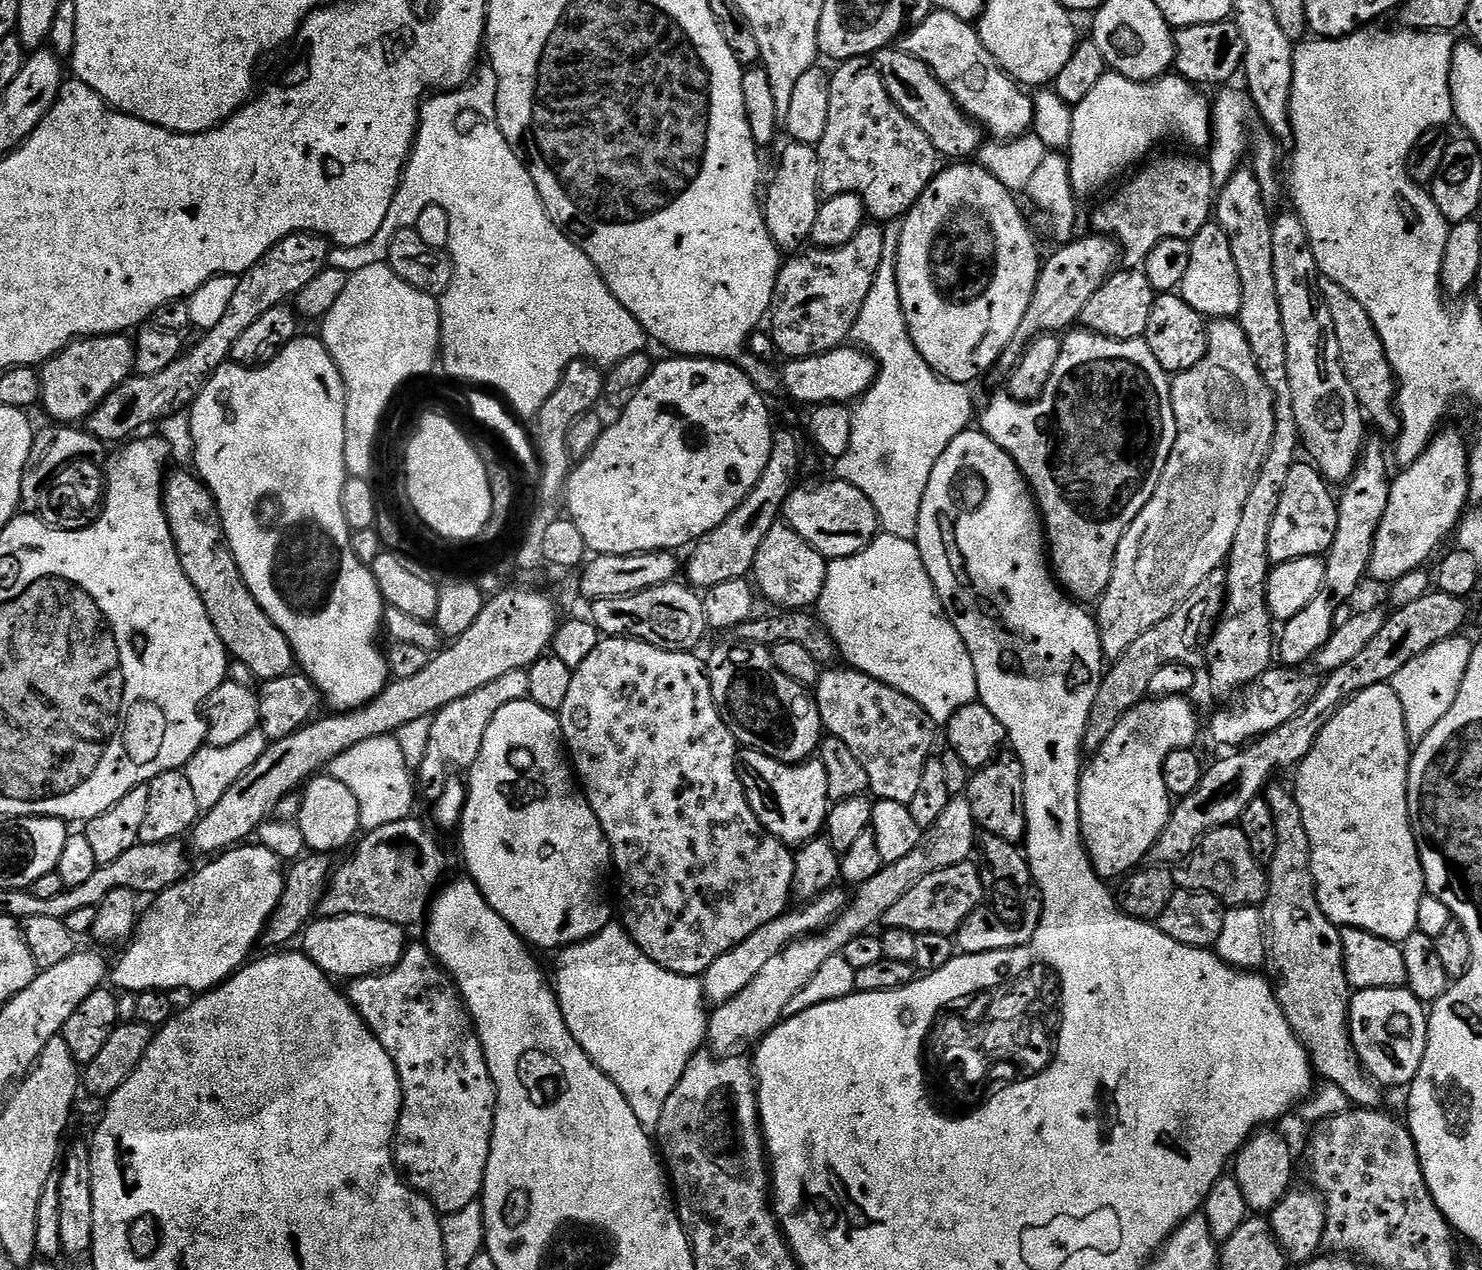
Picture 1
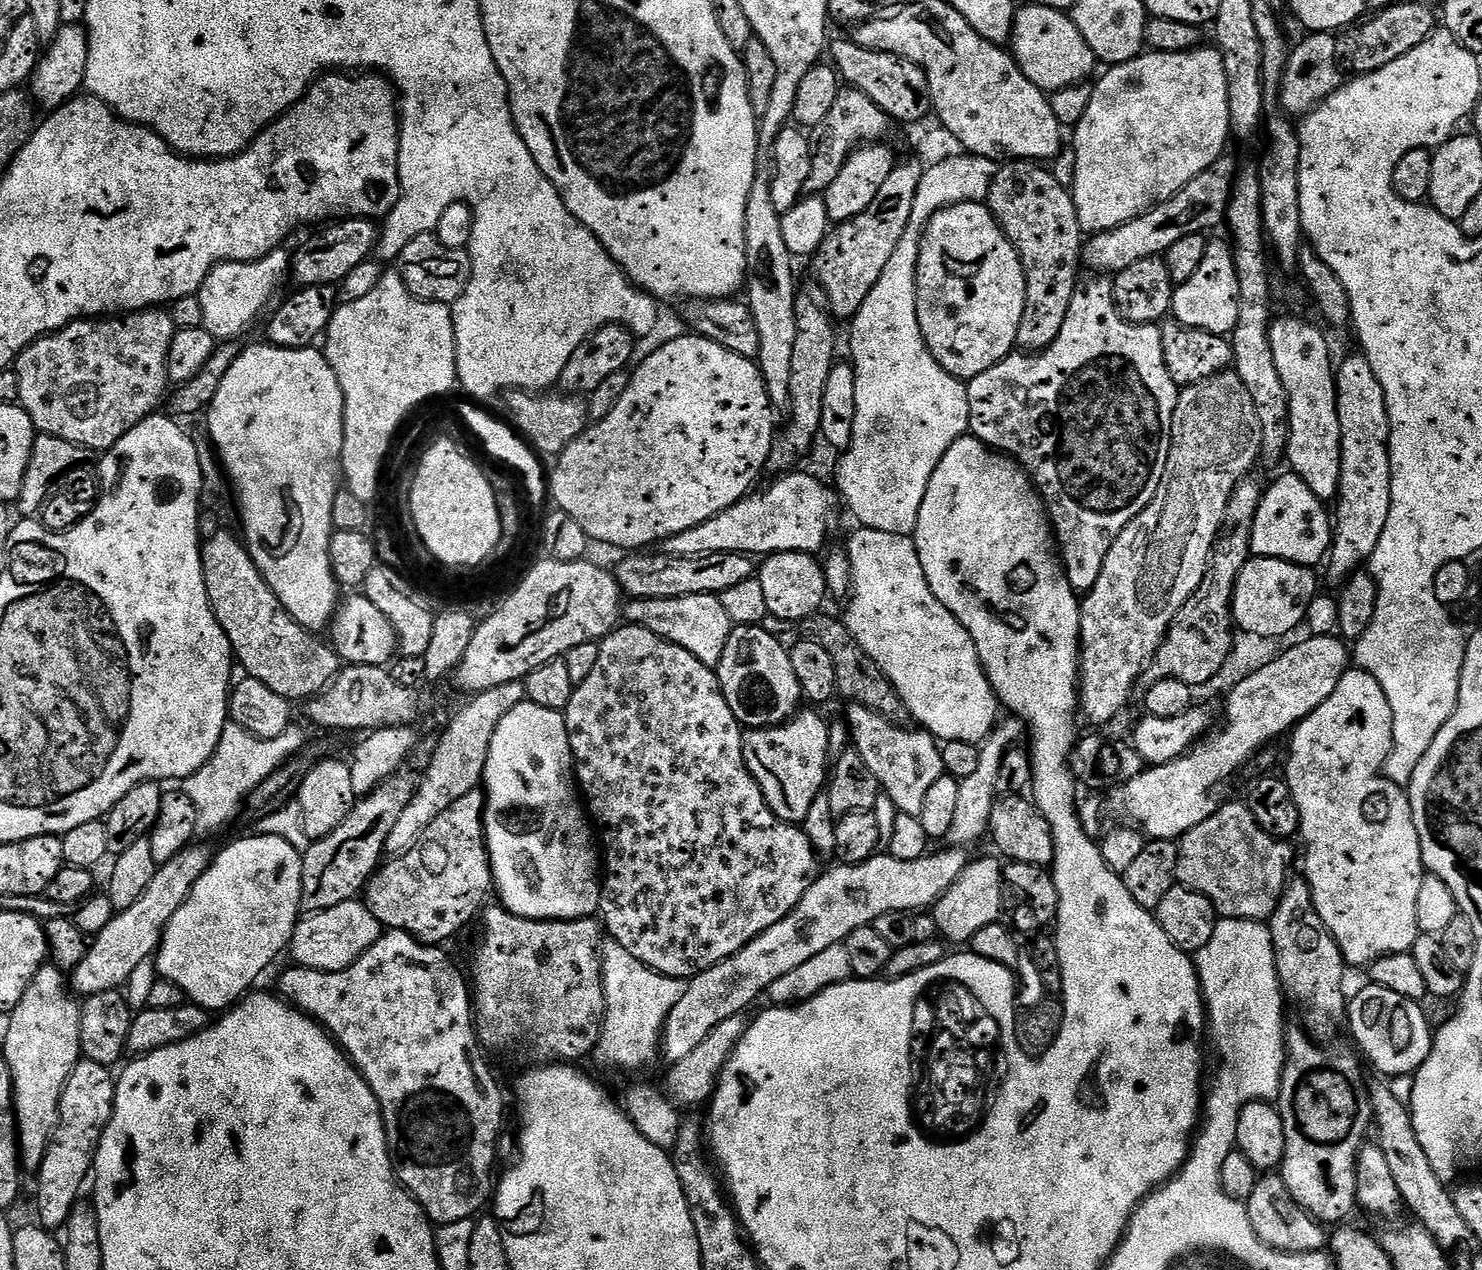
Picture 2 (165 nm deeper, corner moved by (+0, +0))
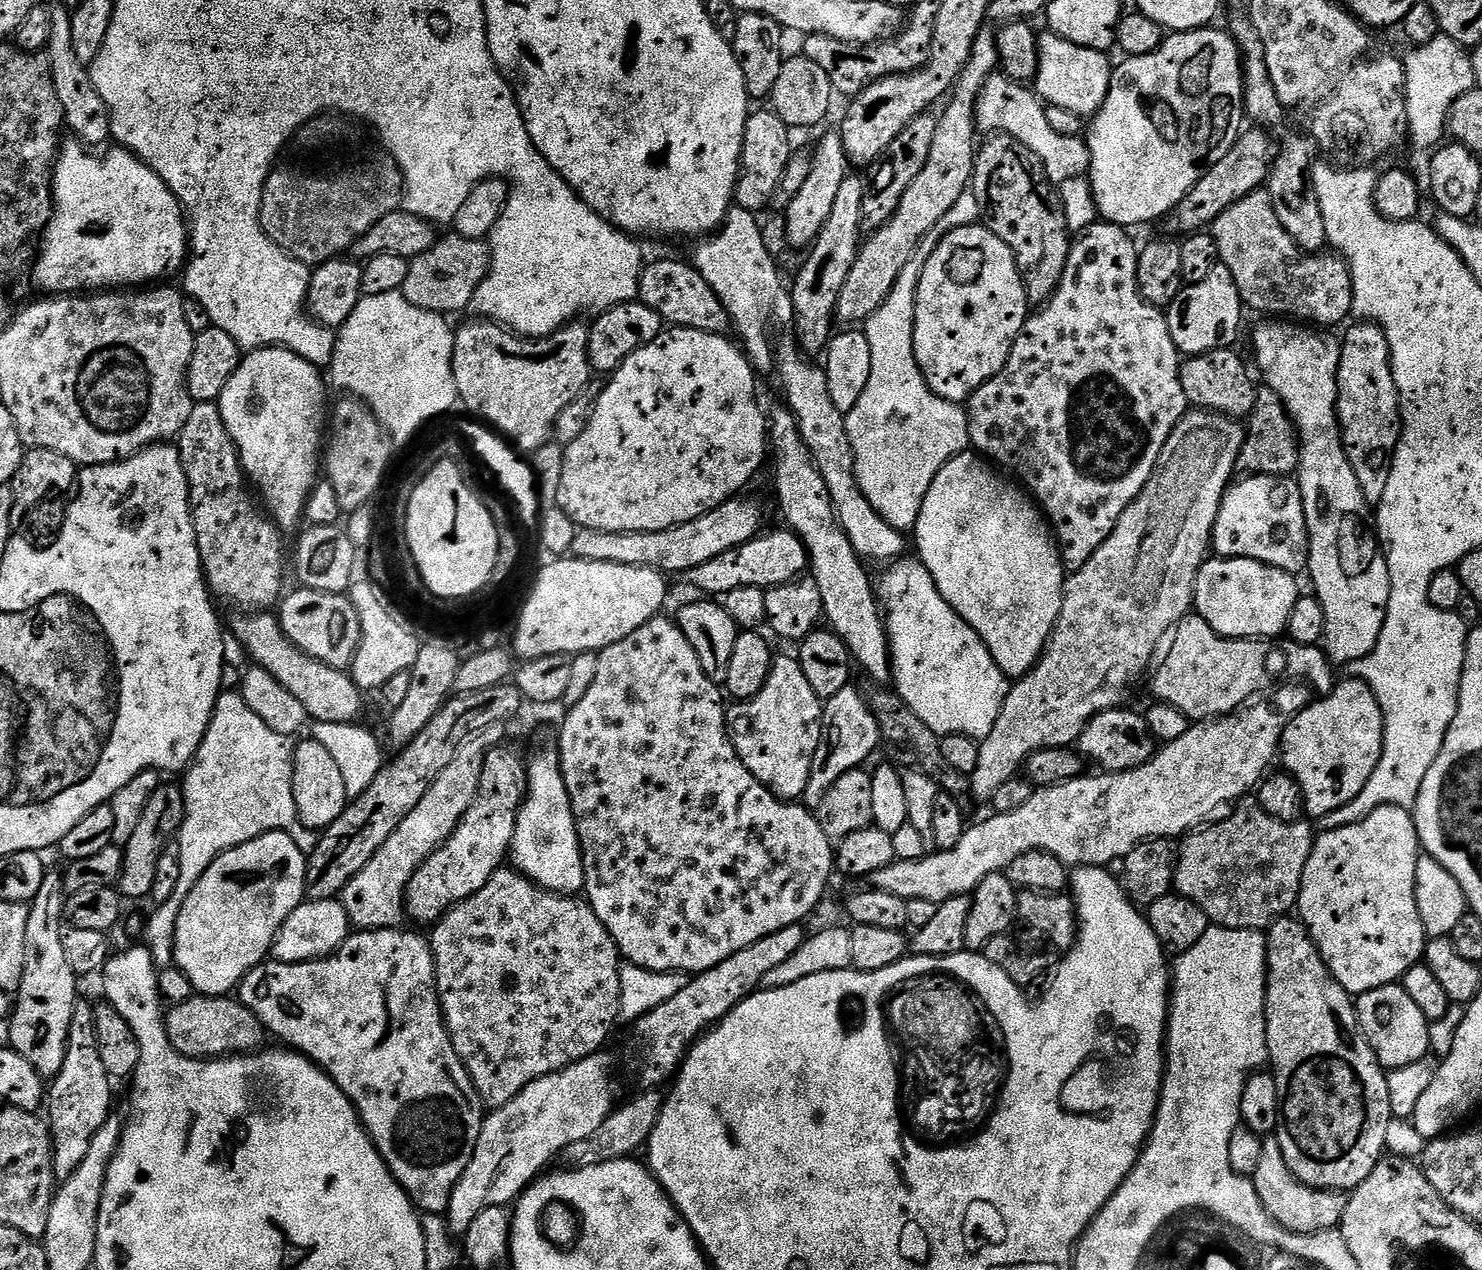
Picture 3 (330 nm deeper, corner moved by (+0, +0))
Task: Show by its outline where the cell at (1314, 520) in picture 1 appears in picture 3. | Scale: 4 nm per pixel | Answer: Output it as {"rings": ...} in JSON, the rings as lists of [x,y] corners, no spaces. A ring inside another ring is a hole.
{"rings":[[[1248,474],[1243,478],[1245,480],[1238,481],[1239,479],[1237,479],[1222,498],[1218,518],[1214,522],[1214,530],[1212,531],[1211,551],[1220,558],[1237,556],[1269,564],[1283,572],[1303,573],[1308,567],[1308,527],[1306,526],[1306,514],[1302,506],[1299,483],[1287,475]]]}

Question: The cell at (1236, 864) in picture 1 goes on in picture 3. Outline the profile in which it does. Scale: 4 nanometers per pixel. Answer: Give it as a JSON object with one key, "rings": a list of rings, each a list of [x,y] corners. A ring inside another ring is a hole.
{"rings":[[[1248,802],[1237,803],[1231,809],[1232,816],[1226,817],[1221,824],[1209,823],[1203,830],[1193,831],[1179,841],[1180,857],[1176,863],[1174,888],[1179,895],[1197,904],[1217,928],[1266,930],[1297,907],[1302,874],[1316,844],[1317,833],[1314,828],[1312,832],[1307,819],[1296,820],[1292,824],[1278,822],[1278,818],[1270,818],[1270,814],[1262,810],[1259,802],[1244,803]]]}

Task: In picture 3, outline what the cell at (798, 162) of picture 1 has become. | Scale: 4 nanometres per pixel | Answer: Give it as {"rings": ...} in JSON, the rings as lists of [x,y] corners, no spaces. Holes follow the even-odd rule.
{"rings":[[[774,110],[767,111],[753,111],[746,122],[742,154],[740,155],[740,177],[736,180],[734,197],[735,203],[739,207],[757,214],[763,213],[763,208],[767,209],[771,205],[774,192],[778,190],[778,184],[782,182],[782,178],[792,162],[794,151],[793,133],[788,124],[782,122],[782,118]]]}

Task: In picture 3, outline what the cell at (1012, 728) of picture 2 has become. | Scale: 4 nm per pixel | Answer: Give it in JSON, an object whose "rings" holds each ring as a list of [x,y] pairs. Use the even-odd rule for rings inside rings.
{"rings":[[[1203,410],[1185,412],[1178,426],[1174,426],[1166,446],[1162,446],[1154,475],[1138,498],[1126,506],[1110,538],[1094,550],[1086,566],[1065,579],[1062,610],[1048,647],[1036,665],[1009,687],[994,730],[980,741],[978,766],[970,777],[973,797],[991,802],[994,794],[998,794],[998,786],[1013,780],[1029,756],[1044,748],[1075,745],[1089,720],[1106,710],[1121,707],[1132,687],[1143,678],[1144,671],[1146,676],[1156,647],[1163,645],[1180,619],[1193,611],[1198,570],[1209,555],[1214,522],[1233,479],[1232,471],[1237,471],[1245,435],[1245,425],[1239,419]]]}

